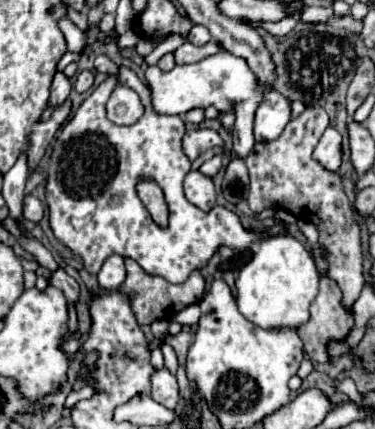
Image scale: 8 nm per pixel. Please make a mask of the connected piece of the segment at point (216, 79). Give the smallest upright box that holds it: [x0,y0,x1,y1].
[145,52,262,158]

